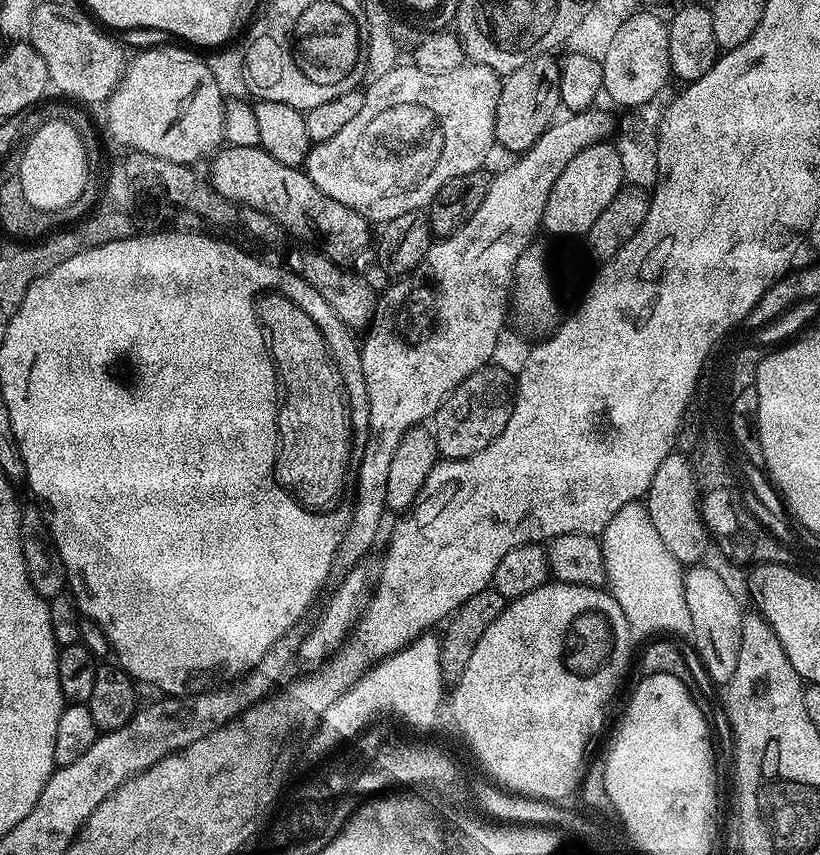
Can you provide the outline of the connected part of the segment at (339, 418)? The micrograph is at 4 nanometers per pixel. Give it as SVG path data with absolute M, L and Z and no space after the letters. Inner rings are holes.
M264 294L255 301L256 318L266 333L268 350L276 370L282 399L276 414L278 433L278 479L285 492L296 497L305 508L324 510L340 492L344 475L349 475L348 455L353 455L353 431L349 425L349 405L346 403L346 389L342 383L341 365L332 361L330 350L318 330L318 326L301 308L294 306L285 296Z

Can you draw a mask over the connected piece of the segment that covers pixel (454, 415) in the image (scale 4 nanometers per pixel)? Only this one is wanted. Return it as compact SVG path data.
M485 366L466 378L438 406L430 421L432 436L436 439L436 451L443 459L461 460L486 450L510 422L514 403L514 376L504 368Z

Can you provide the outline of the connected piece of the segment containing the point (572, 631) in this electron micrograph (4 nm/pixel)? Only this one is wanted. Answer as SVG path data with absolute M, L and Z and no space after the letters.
M545 582L530 594L522 594L516 600L505 603L502 614L486 626L486 634L475 637L472 644L473 653L470 662L462 674L462 678L451 689L452 716L456 719L455 731L460 736L468 732L467 743L476 751L480 759L479 767L483 771L492 768L504 784L511 788L520 788L520 792L533 792L536 796L564 796L572 784L576 784L576 776L580 776L580 755L584 752L584 740L588 740L588 732L592 732L595 724L600 724L600 708L606 708L612 684L622 684L624 671L628 668L628 659L632 656L632 639L634 633L626 626L626 614L622 614L622 606L612 597L612 593L600 586L590 584L562 584Z

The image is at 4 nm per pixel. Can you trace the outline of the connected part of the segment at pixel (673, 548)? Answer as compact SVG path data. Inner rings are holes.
M673 450L669 456L654 470L654 482L650 482L646 507L650 514L650 522L654 522L654 530L658 530L658 538L666 542L666 550L678 558L681 566L696 566L710 548L710 537L704 526L704 517L700 514L700 501L697 497L696 476L692 461L680 452Z

